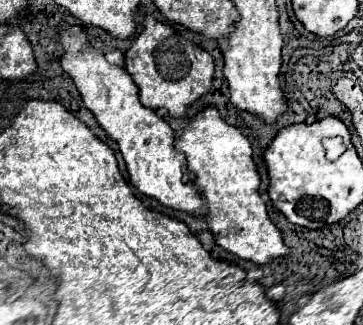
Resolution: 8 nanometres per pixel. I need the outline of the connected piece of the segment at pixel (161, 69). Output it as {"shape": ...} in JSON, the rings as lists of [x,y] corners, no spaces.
{"shape":[[[154,16],[144,18],[142,32],[134,38],[132,46],[124,54],[124,68],[140,88],[140,102],[154,110],[166,108],[174,118],[184,116],[188,104],[210,90],[214,76],[212,56],[200,44],[188,40],[184,34],[176,32],[172,26],[166,26]]]}

